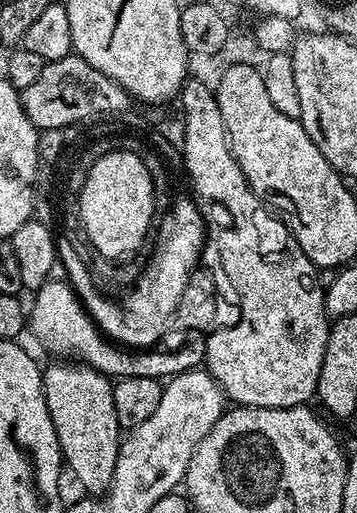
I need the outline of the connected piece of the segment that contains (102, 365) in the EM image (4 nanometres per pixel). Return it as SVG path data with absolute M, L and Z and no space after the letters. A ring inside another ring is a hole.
M50 279L45 285L36 290L37 297L31 301L31 308L27 313L27 325L37 336L37 341L49 353L54 353L57 359L76 359L78 362L91 366L95 371L104 373L110 379L120 379L122 377L146 377L147 379L168 379L177 377L181 373L186 373L189 369L198 368L205 360L205 337L201 335L194 336L193 349L173 349L170 353L160 353L160 348L146 348L144 351L138 351L136 348L122 347L113 341L106 339L96 322L90 317L88 310L82 305L80 297L74 292L74 288L64 280Z

